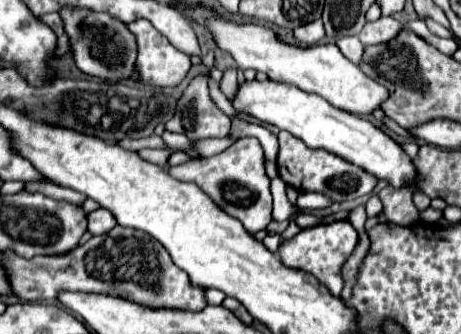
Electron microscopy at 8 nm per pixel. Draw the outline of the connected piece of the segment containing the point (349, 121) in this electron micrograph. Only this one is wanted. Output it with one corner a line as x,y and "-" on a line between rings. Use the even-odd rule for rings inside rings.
245,80
243,84
239,84
231,104
237,114
247,114
263,124
273,124
279,130
291,132
293,136
303,140
309,148
323,148
331,154
337,154
347,162
361,166
379,180
387,180
391,186
399,188
405,182
415,182
417,176
415,166
395,140
391,140
369,120
343,112
317,94
307,94
293,84
277,80
265,80
265,82

